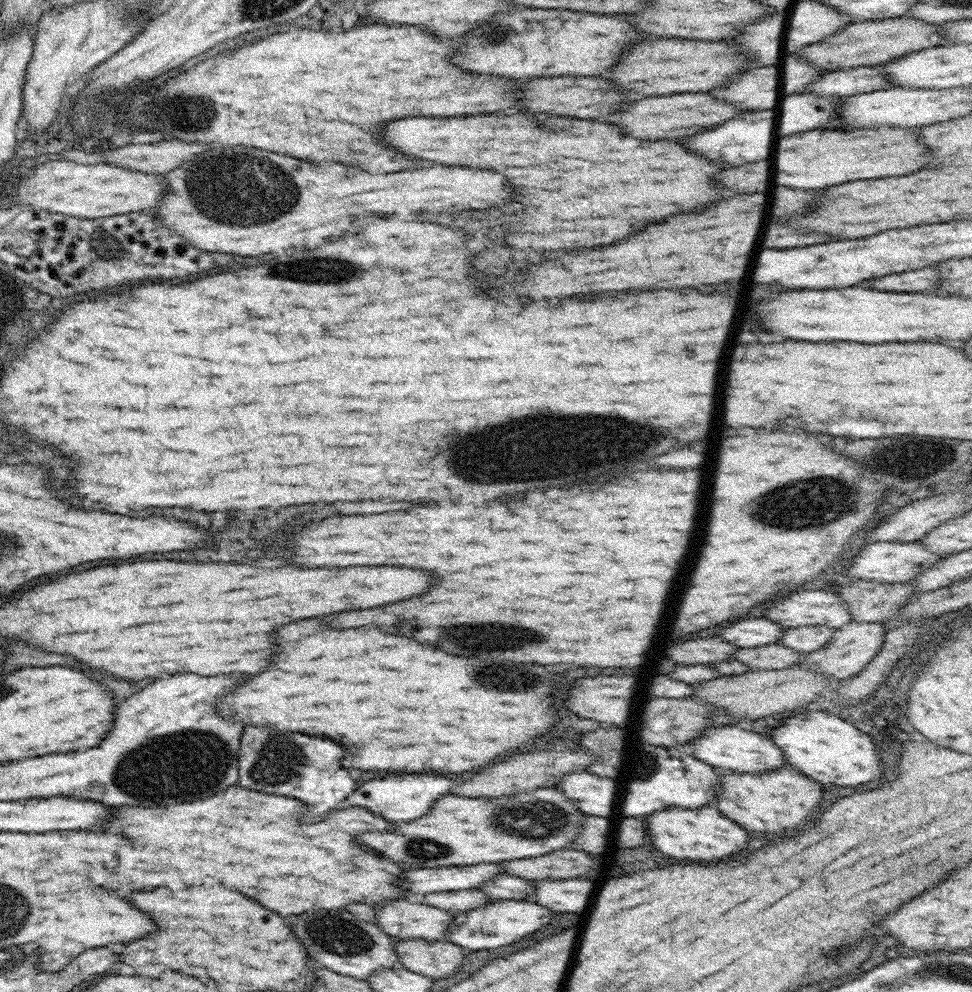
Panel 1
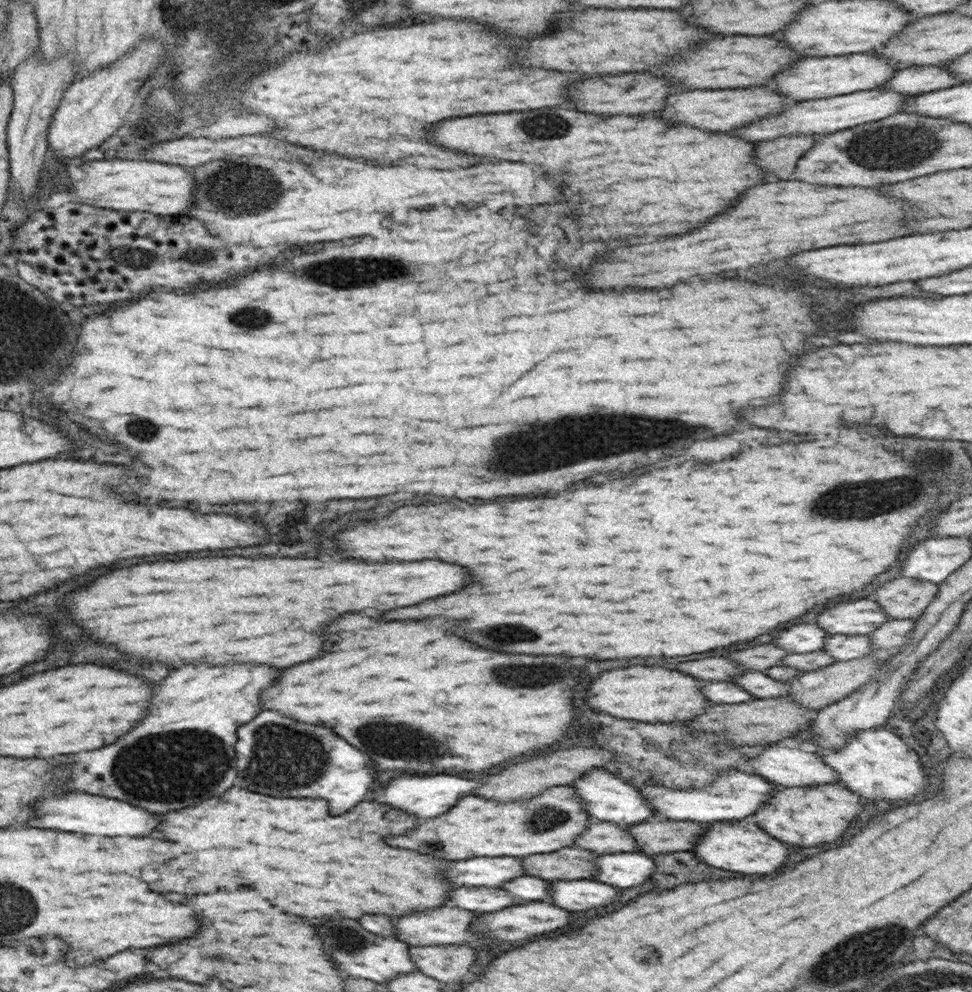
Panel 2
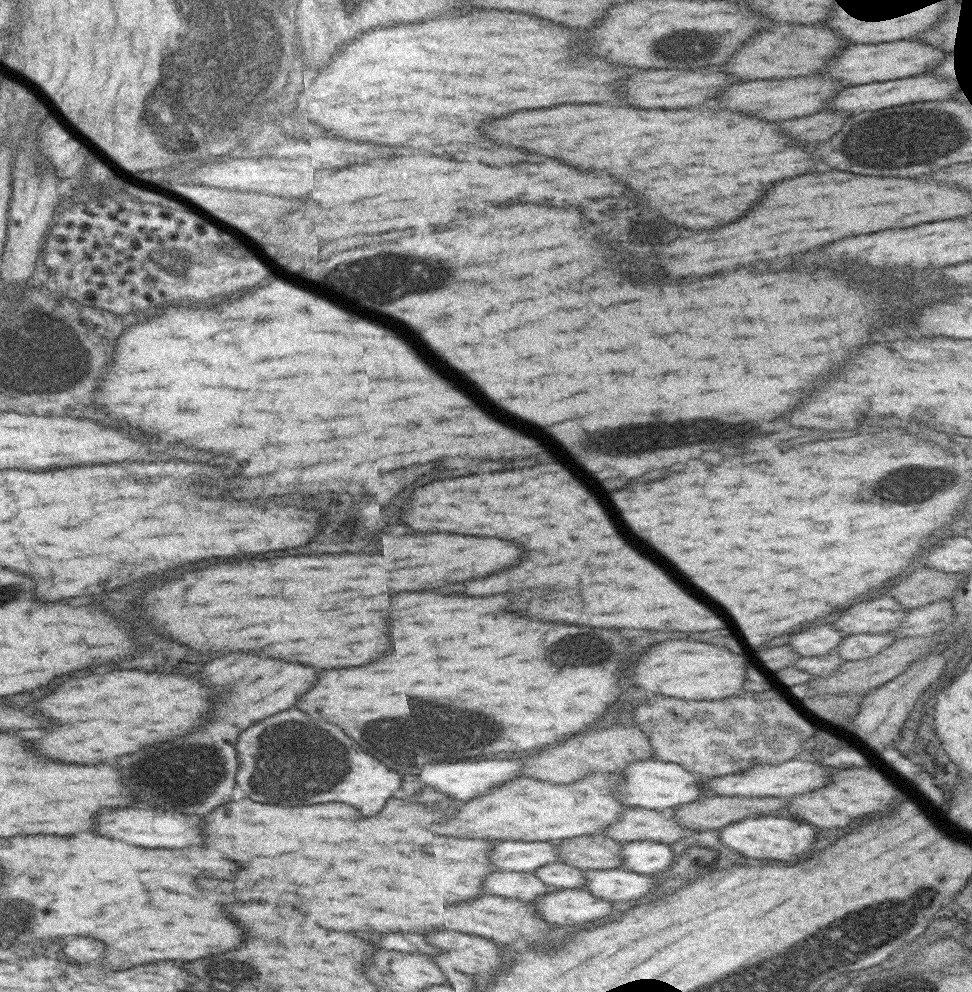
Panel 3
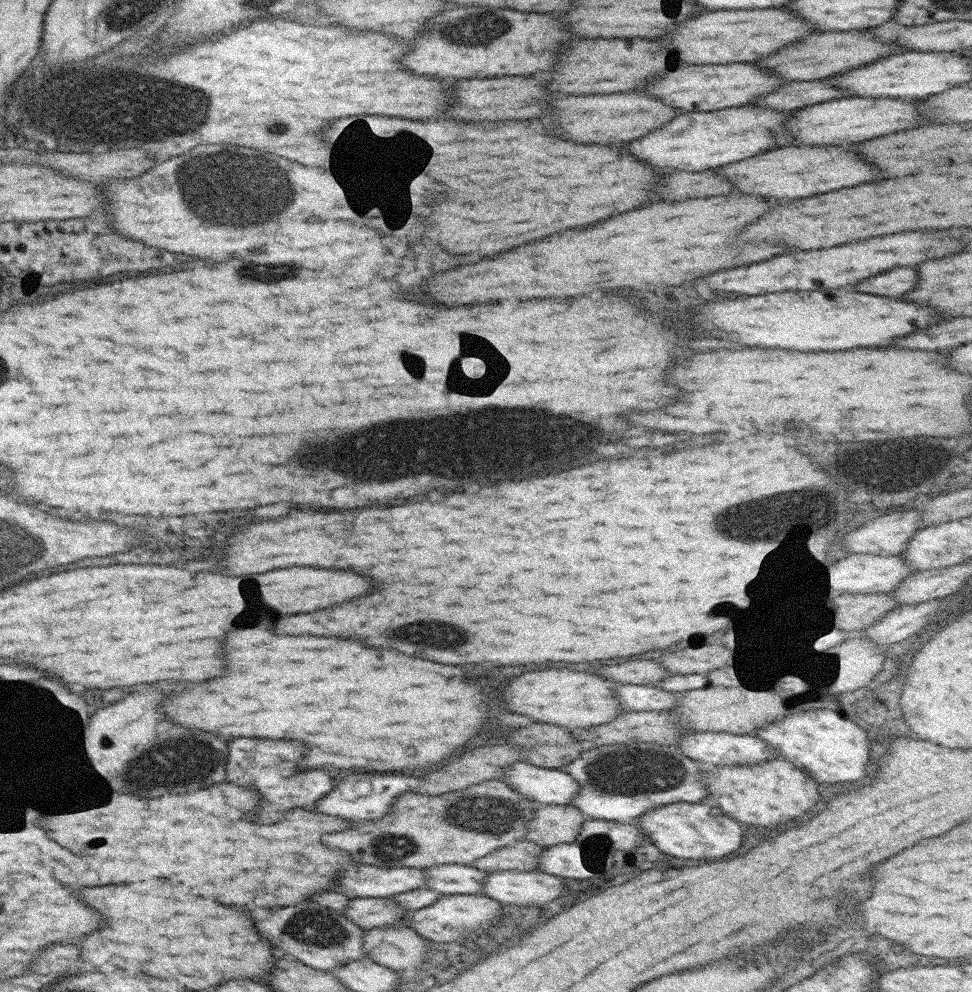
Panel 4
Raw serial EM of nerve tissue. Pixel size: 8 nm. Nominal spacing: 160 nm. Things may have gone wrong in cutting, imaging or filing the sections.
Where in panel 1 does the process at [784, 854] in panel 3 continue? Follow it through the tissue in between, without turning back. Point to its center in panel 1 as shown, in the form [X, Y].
[686, 834]

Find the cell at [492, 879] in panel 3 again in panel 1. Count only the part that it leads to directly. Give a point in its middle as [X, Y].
[464, 900]

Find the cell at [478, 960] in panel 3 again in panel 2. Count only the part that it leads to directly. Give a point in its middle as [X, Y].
[444, 963]

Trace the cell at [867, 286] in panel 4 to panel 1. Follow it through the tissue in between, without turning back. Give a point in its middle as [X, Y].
[914, 281]

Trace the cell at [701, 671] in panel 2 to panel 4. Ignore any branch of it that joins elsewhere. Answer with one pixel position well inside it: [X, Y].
[644, 672]

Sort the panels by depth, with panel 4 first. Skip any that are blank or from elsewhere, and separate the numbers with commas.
4, 1, 2, 3

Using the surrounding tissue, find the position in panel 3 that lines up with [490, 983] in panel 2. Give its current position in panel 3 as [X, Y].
[492, 969]

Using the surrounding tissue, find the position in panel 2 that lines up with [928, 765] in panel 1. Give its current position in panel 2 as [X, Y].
[941, 768]

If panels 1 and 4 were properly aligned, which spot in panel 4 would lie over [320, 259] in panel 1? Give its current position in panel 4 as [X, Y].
[315, 258]

